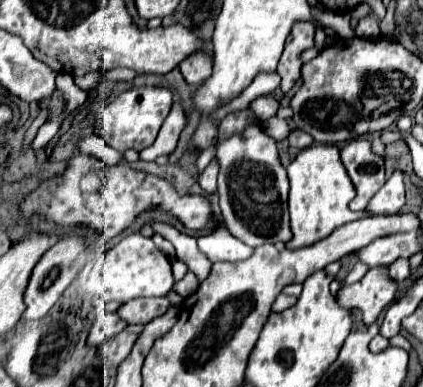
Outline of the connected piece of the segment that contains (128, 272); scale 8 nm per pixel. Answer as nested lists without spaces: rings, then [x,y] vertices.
[[[128,234],[116,246],[106,250],[104,254],[104,294],[108,300],[128,302],[140,296],[166,296],[166,292],[174,286],[170,260],[154,246],[152,238],[142,234]]]

